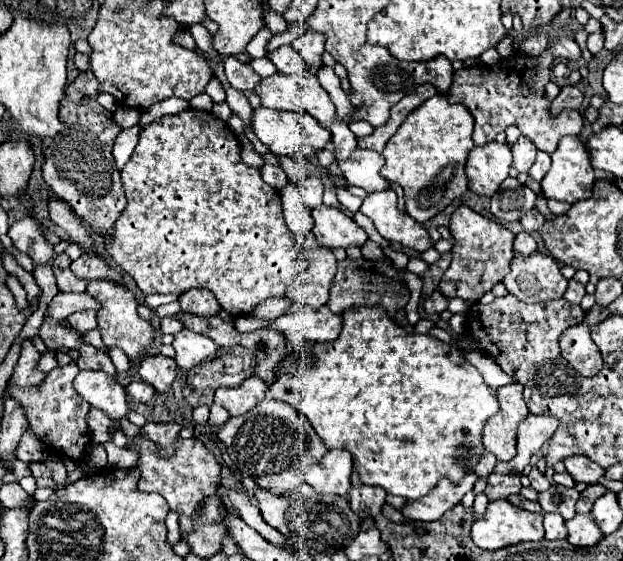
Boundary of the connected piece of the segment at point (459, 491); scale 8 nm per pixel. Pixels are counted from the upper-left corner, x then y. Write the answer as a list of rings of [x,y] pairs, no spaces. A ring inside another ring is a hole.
[[[468,473],[458,483],[440,479],[430,495],[418,501],[408,501],[402,509],[402,515],[412,521],[438,521],[446,511],[450,511],[450,507],[456,507],[468,491],[474,489],[476,479],[476,473]]]

